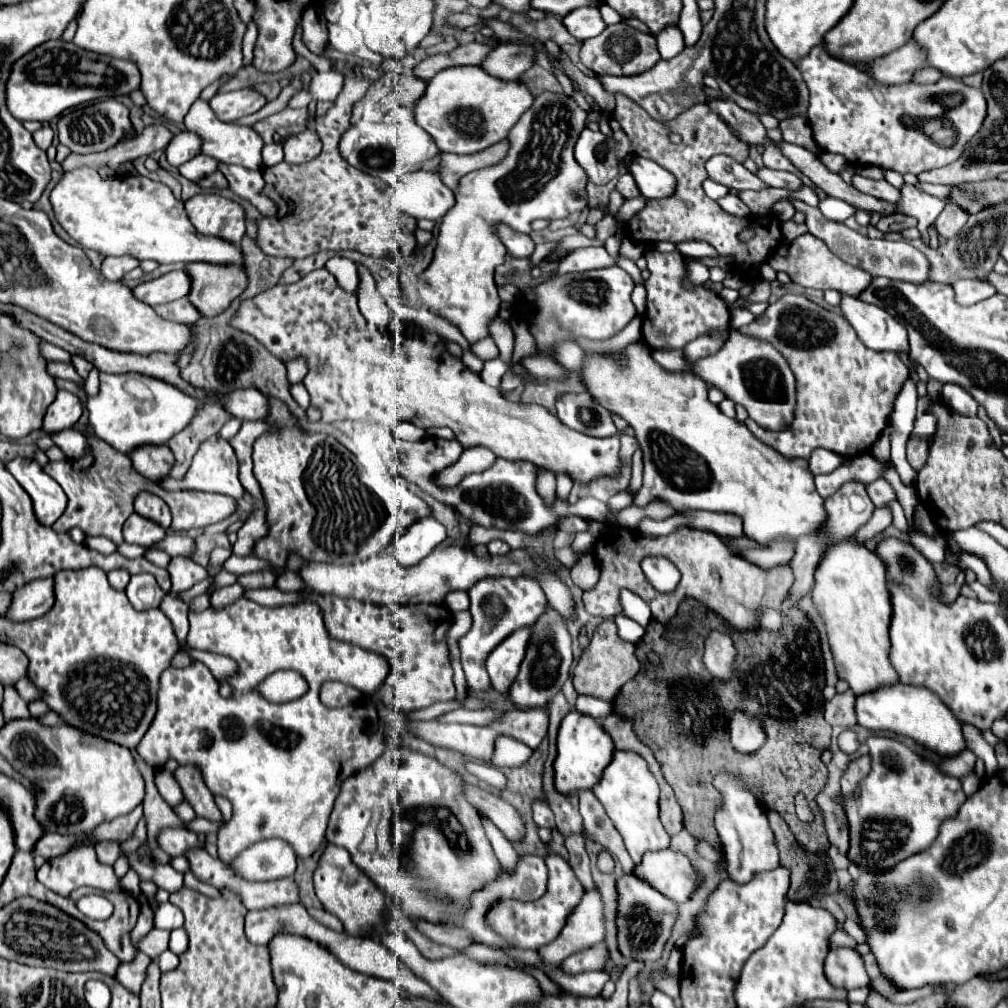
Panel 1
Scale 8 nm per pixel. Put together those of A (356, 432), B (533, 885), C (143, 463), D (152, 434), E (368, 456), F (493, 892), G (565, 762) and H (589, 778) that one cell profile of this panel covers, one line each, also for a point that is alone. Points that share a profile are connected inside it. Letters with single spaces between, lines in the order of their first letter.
A E
B F
C
D
G H

